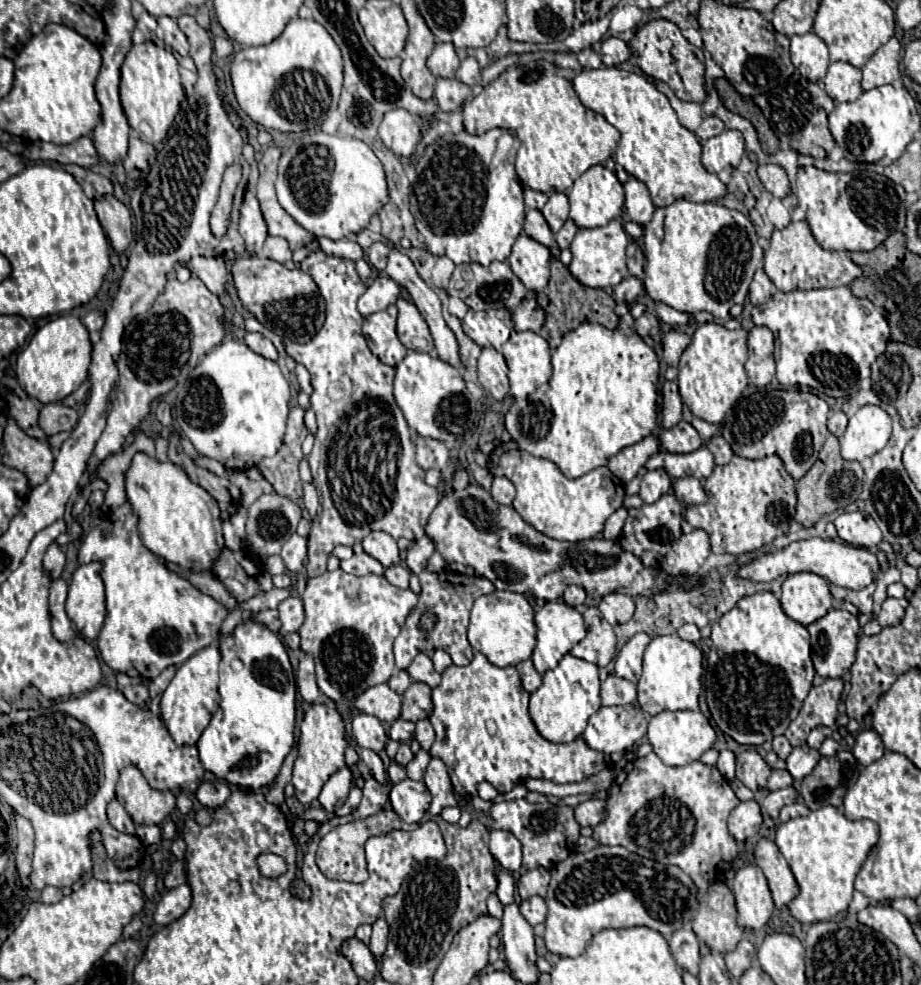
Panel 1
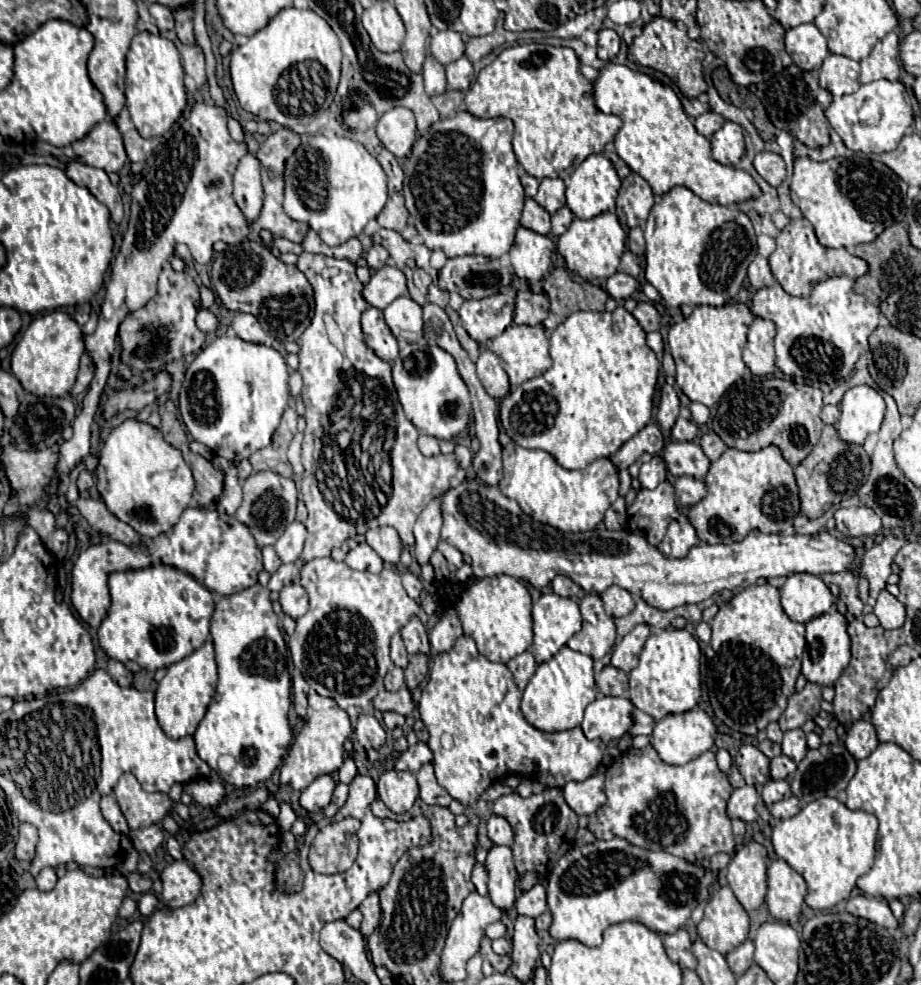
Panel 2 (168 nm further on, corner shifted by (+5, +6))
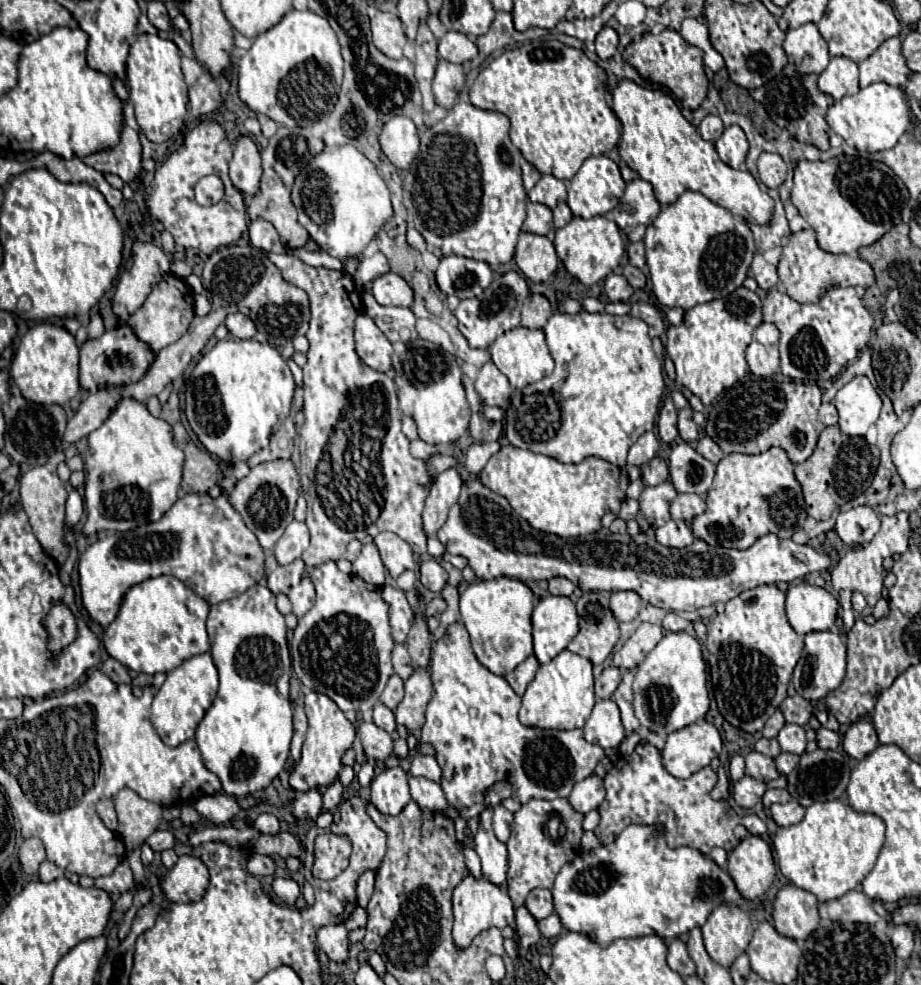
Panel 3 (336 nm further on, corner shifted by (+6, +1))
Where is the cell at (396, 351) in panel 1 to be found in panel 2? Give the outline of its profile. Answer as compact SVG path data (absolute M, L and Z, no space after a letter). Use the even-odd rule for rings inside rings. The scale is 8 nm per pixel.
M370 307L362 313L362 331L366 345L384 361L394 361L398 357L398 341L388 329L380 309Z

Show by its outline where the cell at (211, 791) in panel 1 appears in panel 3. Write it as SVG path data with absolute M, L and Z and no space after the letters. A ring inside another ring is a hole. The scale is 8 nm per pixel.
M223 792L199 798L197 802L193 802L193 808L211 824L227 824L241 810L237 800L233 796L223 794Z

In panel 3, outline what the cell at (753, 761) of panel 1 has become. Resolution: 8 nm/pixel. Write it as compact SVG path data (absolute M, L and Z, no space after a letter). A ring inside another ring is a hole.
M755 750L745 756L745 764L747 764L745 766L745 774L753 776L753 778L757 778L761 782L769 782L771 780L771 764L773 764L773 778L779 776L779 772L775 768L775 762L771 758L755 752Z

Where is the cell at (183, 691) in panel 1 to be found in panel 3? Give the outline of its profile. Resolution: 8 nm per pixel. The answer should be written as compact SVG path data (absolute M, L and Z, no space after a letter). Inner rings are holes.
M199 654L185 660L179 668L167 674L167 680L153 698L151 724L159 738L173 748L183 744L185 740L191 740L207 708L213 704L215 696L217 696L217 668L213 664L211 654Z

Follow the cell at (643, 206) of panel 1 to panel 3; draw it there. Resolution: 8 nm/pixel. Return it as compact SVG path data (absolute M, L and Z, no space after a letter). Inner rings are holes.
M635 178L627 184L623 198L611 214L631 242L643 240L647 226L659 214L659 202L655 198L653 186L643 178Z

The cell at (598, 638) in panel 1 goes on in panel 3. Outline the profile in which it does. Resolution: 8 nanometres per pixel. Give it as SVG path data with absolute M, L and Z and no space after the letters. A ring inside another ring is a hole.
M585 592L577 600L579 634L567 650L603 664L619 640L619 622L609 610L609 592Z

